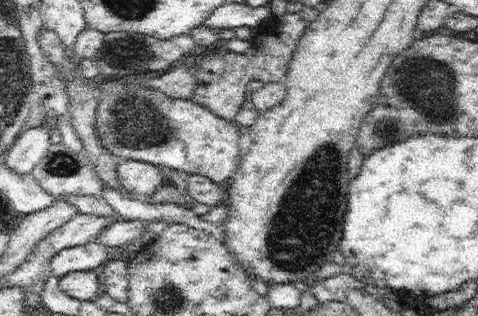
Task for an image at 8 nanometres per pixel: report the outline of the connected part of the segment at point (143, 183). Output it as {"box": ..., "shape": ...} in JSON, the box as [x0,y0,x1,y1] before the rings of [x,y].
{"box":[117,159,162,200],"shape":[[[121,159],[117,165],[117,180],[132,197],[145,200],[161,184],[162,170],[145,162]]]}

